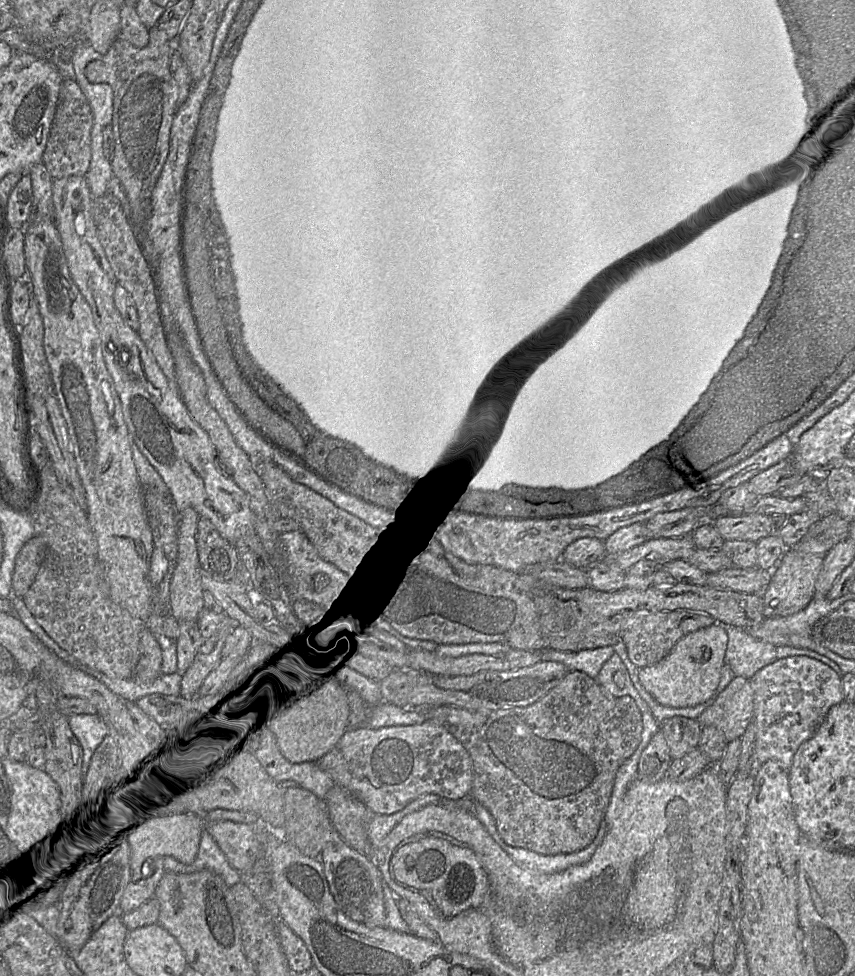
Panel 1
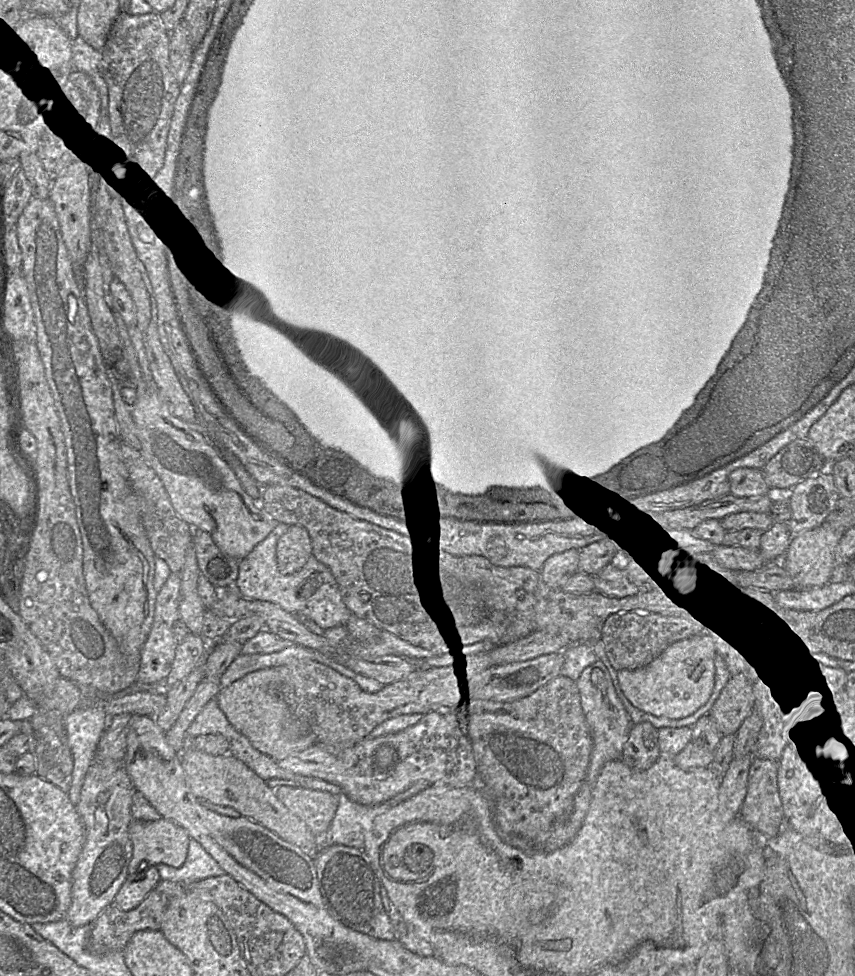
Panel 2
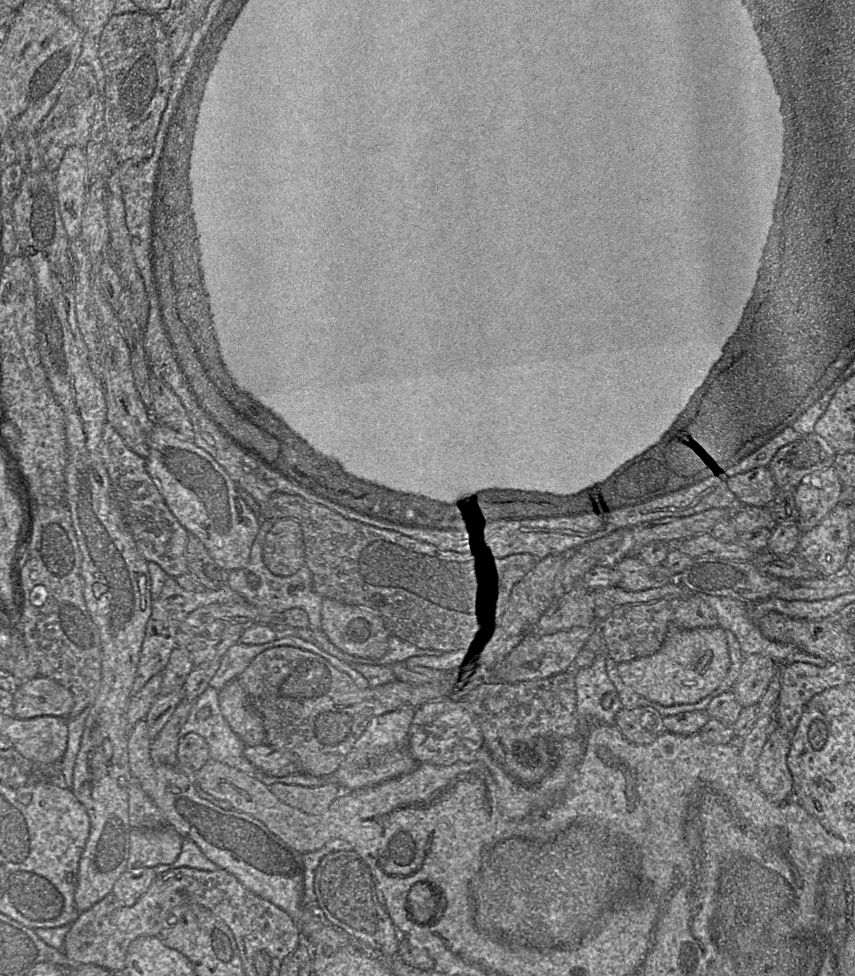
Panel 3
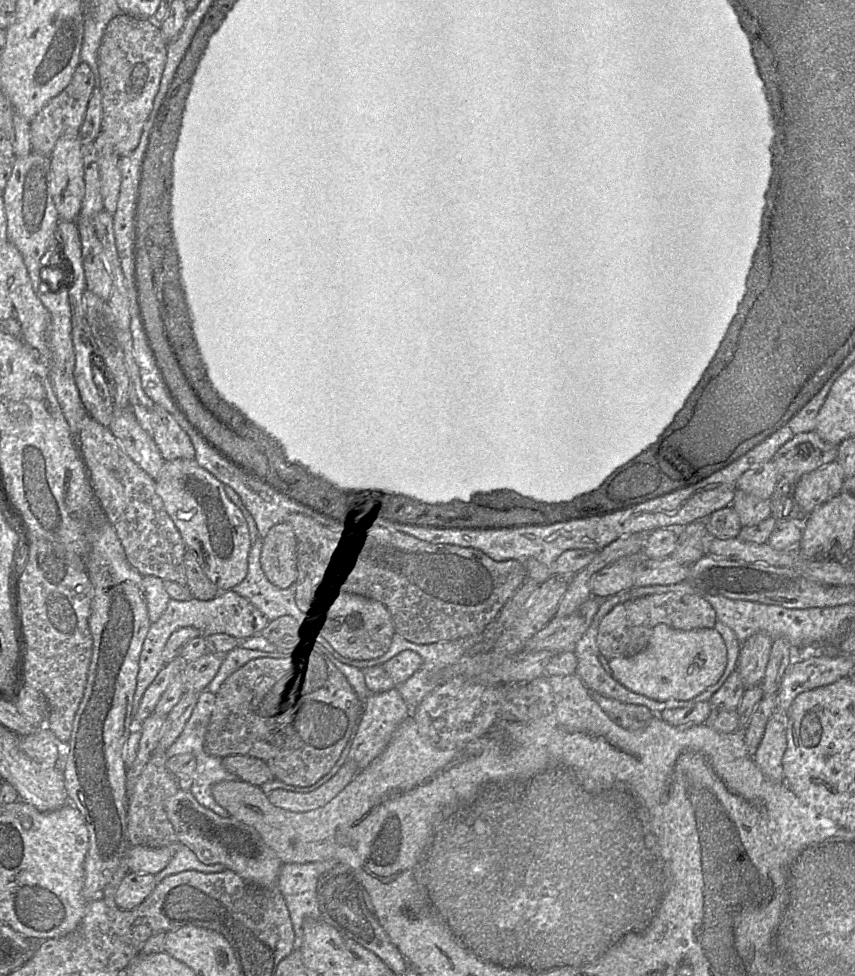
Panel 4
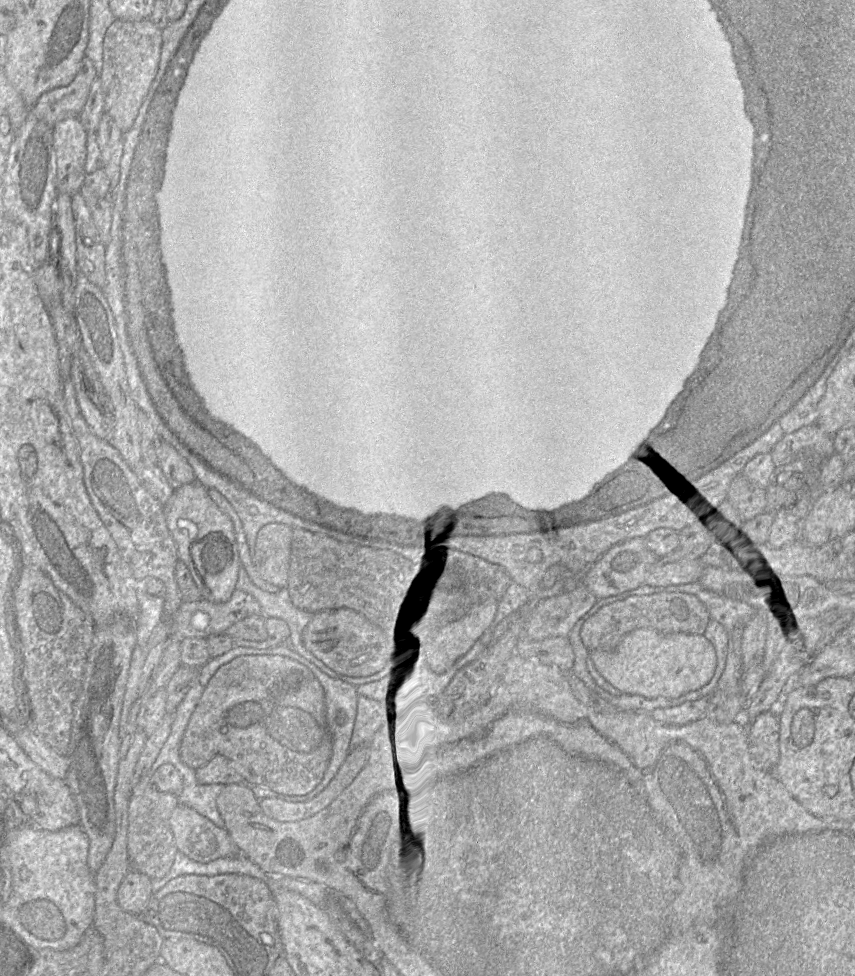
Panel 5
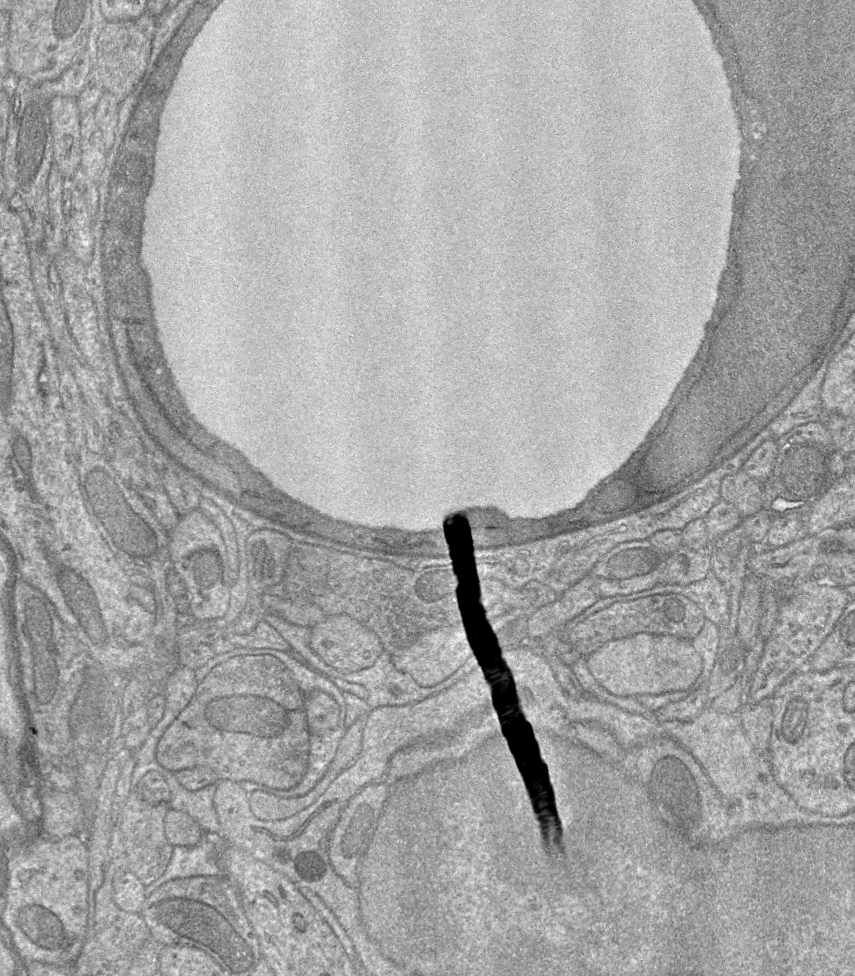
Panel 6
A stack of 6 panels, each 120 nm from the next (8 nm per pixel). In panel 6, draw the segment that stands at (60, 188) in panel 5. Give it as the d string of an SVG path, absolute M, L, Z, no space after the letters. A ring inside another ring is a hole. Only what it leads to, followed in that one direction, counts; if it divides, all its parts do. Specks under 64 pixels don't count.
M57 96L48 101L54 164L64 178L81 168L80 110L76 98Z

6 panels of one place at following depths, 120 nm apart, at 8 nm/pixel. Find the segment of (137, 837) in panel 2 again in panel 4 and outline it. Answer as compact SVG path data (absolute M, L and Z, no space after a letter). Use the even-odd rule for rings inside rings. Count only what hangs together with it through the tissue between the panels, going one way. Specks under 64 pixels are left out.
M130 846L127 852L127 866L130 872L155 875L167 866L173 855L172 846L161 848Z

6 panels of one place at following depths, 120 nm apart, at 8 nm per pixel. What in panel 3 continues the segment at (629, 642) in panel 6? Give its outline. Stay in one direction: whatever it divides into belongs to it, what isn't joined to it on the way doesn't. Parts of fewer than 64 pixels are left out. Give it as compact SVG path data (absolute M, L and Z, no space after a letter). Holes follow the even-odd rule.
M671 625L660 649L653 655L617 664L624 684L645 699L662 706L693 704L714 691L729 665L724 629L682 629Z

